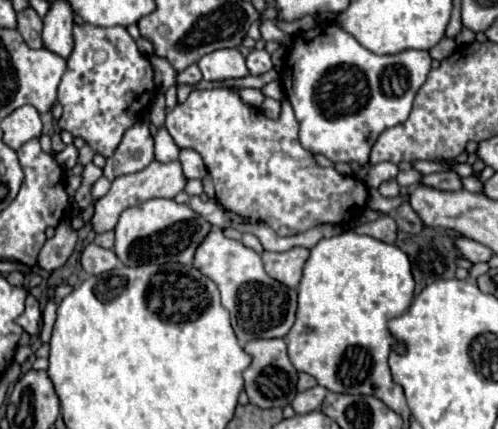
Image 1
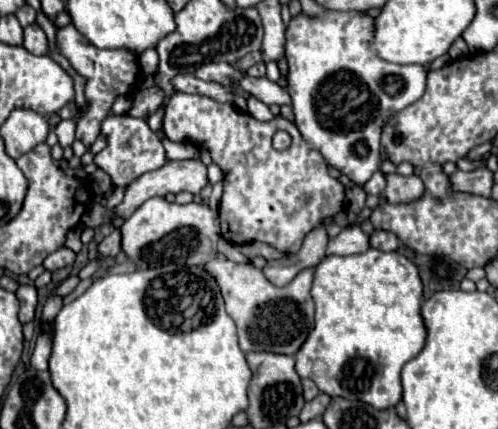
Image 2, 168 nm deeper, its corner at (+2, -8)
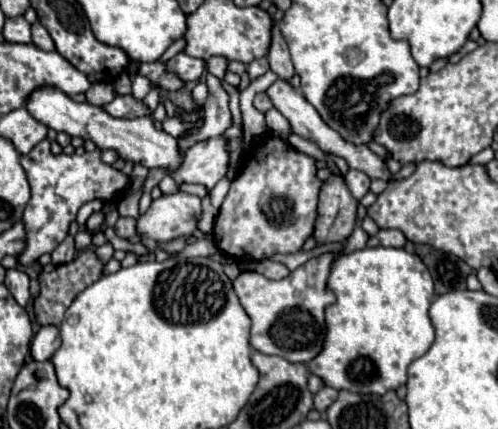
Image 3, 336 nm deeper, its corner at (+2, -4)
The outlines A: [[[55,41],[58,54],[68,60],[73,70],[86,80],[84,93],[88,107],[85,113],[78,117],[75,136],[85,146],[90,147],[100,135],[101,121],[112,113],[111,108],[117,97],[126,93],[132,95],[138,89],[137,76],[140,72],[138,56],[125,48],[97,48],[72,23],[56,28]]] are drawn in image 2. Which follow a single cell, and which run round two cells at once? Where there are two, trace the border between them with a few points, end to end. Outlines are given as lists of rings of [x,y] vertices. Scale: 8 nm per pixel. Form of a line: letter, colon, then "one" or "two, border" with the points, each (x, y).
A: one

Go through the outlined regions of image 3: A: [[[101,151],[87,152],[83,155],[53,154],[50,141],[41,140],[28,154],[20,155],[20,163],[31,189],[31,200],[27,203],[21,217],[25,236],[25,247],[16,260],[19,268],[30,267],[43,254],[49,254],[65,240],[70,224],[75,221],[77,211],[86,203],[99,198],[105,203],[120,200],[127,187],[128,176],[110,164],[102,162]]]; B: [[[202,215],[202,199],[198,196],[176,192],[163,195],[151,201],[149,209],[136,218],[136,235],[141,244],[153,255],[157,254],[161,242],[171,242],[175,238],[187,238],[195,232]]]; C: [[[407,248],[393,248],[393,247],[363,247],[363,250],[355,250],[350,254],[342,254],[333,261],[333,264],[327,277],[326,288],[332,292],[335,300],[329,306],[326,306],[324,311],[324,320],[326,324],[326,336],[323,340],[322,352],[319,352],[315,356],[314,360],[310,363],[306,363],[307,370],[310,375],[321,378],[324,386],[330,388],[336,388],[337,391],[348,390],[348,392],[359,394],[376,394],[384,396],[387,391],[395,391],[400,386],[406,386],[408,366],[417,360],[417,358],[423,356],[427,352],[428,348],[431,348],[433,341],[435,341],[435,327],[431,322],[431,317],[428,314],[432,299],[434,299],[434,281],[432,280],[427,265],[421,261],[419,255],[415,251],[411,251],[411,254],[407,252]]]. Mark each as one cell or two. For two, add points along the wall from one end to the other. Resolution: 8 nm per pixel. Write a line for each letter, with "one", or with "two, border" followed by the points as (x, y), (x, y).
A: one
B: one
C: one

